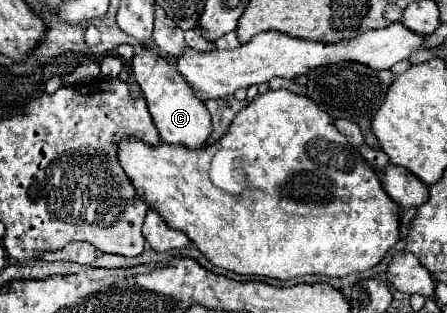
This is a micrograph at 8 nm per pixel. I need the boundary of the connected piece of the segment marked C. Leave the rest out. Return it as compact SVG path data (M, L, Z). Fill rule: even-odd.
M143 48L133 56L131 68L161 140L167 144L201 148L211 134L211 116L195 92L185 84L183 76L171 66L171 62L167 62L167 58L153 48Z

